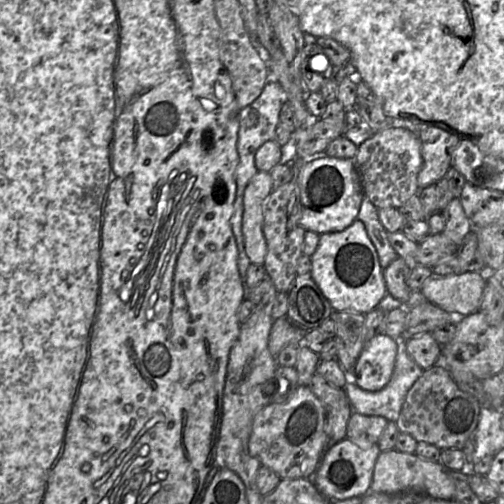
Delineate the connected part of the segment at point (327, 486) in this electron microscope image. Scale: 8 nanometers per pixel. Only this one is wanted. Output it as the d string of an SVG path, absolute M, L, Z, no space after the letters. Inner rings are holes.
M345 438L323 454L320 464L312 476L312 481L317 490L332 502L351 497L363 497L370 491L375 463L380 453L378 443L368 449L362 449Z

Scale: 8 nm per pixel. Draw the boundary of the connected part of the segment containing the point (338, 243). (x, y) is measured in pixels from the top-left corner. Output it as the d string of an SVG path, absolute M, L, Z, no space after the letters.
M356 219L343 231L319 235L318 246L311 256L310 275L328 299L333 311L356 311L367 314L378 308L380 301L388 292L384 269L380 265L376 248L368 236L364 223Z

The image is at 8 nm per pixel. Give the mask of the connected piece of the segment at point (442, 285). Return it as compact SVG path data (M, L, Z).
M485 272L433 275L423 283L420 292L427 301L462 317L480 310L486 282Z

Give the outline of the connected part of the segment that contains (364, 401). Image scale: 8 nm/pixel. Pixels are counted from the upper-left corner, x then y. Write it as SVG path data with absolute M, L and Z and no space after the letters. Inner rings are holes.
M405 336L394 338L397 356L393 374L388 384L379 391L361 389L352 380L343 388L354 412L363 415L382 416L395 422L402 409L408 391L421 376L422 369L409 355Z

